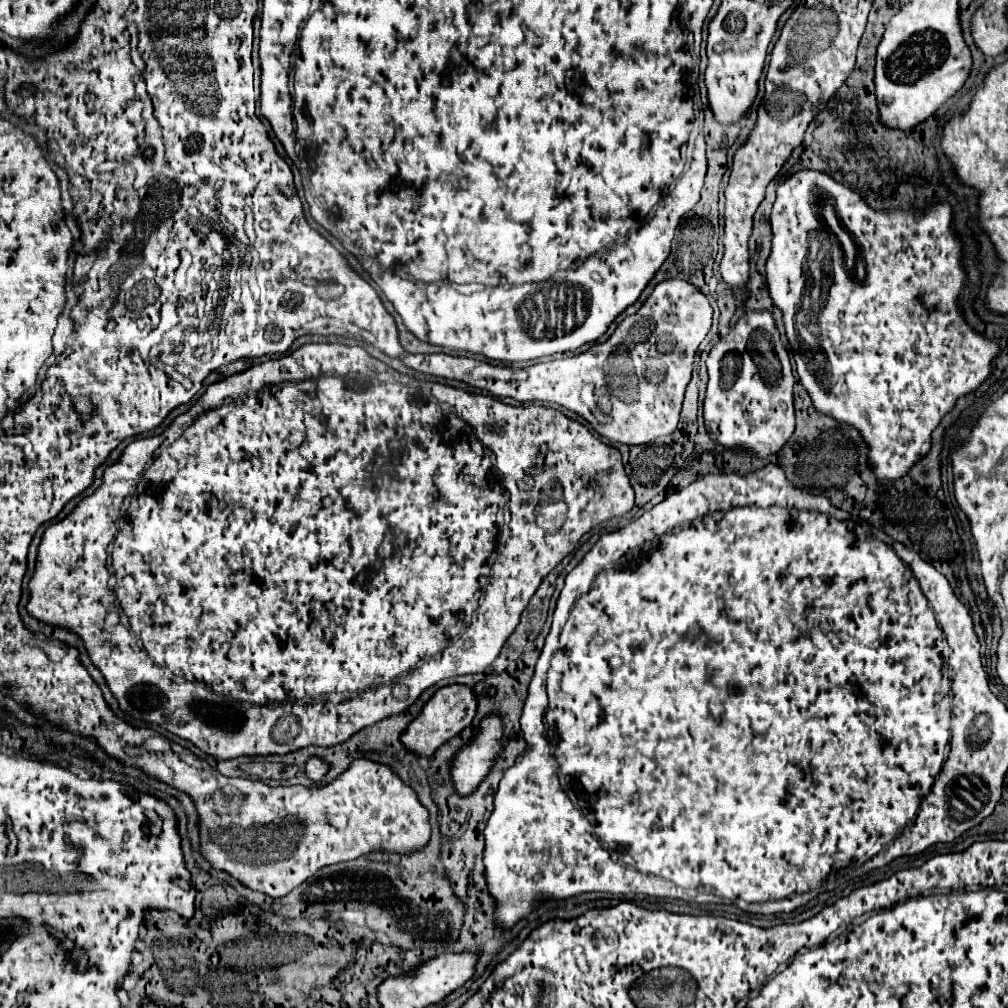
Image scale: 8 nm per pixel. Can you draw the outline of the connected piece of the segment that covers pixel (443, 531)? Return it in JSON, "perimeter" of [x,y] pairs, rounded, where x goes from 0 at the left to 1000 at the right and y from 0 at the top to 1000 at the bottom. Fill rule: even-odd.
{"perimeter":[[[304,340],[304,342],[300,342],[300,344],[296,344],[296,346],[292,346],[292,348],[290,348],[290,350],[288,350],[288,352],[282,352],[282,354],[278,354],[278,356],[268,356],[268,358],[262,358],[262,360],[256,360],[256,362],[250,362],[250,364],[246,364],[246,370],[244,370],[244,368],[240,368],[240,370],[234,370],[234,372],[228,372],[228,374],[222,374],[222,376],[220,376],[220,378],[216,378],[216,380],[212,380],[212,382],[208,382],[208,384],[206,384],[206,388],[204,388],[204,390],[202,390],[202,392],[200,392],[200,394],[198,394],[198,398],[196,398],[196,400],[194,400],[194,402],[190,402],[190,406],[188,406],[188,408],[187,408],[187,410],[183,410],[183,412],[179,412],[179,414],[178,414],[178,413],[176,413],[176,414],[175,414],[175,415],[174,415],[174,416],[173,416],[173,418],[172,418],[172,419],[171,419],[171,420],[170,420],[170,421],[169,421],[169,423],[168,423],[168,424],[167,424],[167,425],[166,425],[166,426],[165,426],[165,427],[164,427],[164,428],[163,428],[163,429],[162,429],[162,430],[161,430],[161,431],[160,431],[160,432],[159,432],[159,433],[156,433],[156,434],[155,434],[155,433],[152,433],[152,434],[147,434],[147,436],[135,436],[135,438],[131,438],[131,439],[129,439],[129,441],[127,441],[127,443],[125,443],[125,445],[123,445],[123,447],[121,447],[121,451],[119,451],[119,455],[117,455],[117,457],[115,457],[115,459],[111,459],[111,461],[107,461],[107,463],[105,463],[105,465],[103,465],[103,469],[101,469],[101,479],[99,479],[99,483],[97,483],[97,485],[95,485],[95,487],[93,487],[93,489],[91,489],[91,491],[89,491],[89,493],[83,493],[83,495],[81,495],[81,497],[79,497],[79,499],[77,499],[77,501],[75,501],[75,505],[73,505],[73,507],[71,507],[71,509],[69,509],[69,511],[65,511],[65,513],[63,513],[63,515],[62,515],[62,517],[58,517],[58,519],[52,519],[52,521],[50,521],[50,523],[48,523],[48,525],[46,525],[46,527],[44,527],[44,531],[42,531],[42,537],[40,537],[40,543],[38,543],[38,553],[36,553],[36,566],[34,566],[34,570],[32,570],[32,574],[30,574],[30,578],[28,578],[28,584],[30,584],[30,596],[28,596],[28,600],[26,600],[26,604],[28,604],[28,608],[30,608],[30,610],[32,610],[32,612],[34,612],[34,614],[38,614],[38,616],[42,616],[42,618],[48,618],[48,620],[58,620],[58,622],[65,622],[65,624],[69,624],[69,626],[71,626],[71,628],[75,628],[75,630],[77,630],[77,632],[79,632],[79,634],[81,634],[81,638],[83,638],[83,642],[85,642],[85,648],[87,648],[87,652],[89,652],[89,656],[91,656],[91,658],[93,658],[93,660],[95,660],[95,662],[97,662],[97,664],[99,664],[99,668],[101,668],[101,670],[103,670],[103,676],[105,676],[105,680],[107,680],[107,684],[109,684],[109,686],[111,686],[111,689],[113,689],[113,693],[115,693],[115,695],[117,695],[117,699],[119,699],[119,705],[121,705],[121,707],[123,707],[123,709],[129,709],[129,711],[131,711],[131,713],[137,713],[137,715],[145,715],[145,717],[153,717],[153,719],[159,719],[159,721],[163,721],[163,723],[167,723],[167,725],[169,725],[169,727],[173,727],[173,729],[177,729],[177,731],[179,731],[179,733],[185,733],[185,735],[188,735],[188,737],[190,737],[190,739],[194,739],[194,741],[196,741],[196,743],[198,743],[198,745],[202,745],[202,747],[204,747],[204,749],[210,749],[210,751],[212,751],[212,753],[234,753],[234,751],[248,751],[248,749],[284,749],[284,747],[288,747],[288,745],[294,745],[294,743],[300,743],[300,741],[306,741],[306,739],[315,739],[315,741],[329,741],[329,739],[335,739],[335,737],[341,737],[341,735],[343,735],[343,733],[347,733],[347,731],[349,731],[349,729],[351,729],[351,727],[355,727],[355,725],[357,725],[357,723],[361,723],[361,721],[365,721],[365,719],[371,719],[371,717],[373,717],[373,715],[379,715],[379,713],[383,713],[383,711],[387,711],[387,709],[395,709],[395,707],[399,707],[399,705],[401,705],[401,703],[405,703],[405,701],[407,701],[407,699],[409,699],[409,697],[411,697],[411,695],[413,695],[413,693],[415,693],[415,689],[417,689],[417,688],[419,688],[419,686],[421,686],[421,684],[425,684],[425,682],[429,682],[429,680],[433,680],[433,678],[435,678],[435,676],[438,676],[438,674],[444,674],[444,672],[454,672],[454,670],[464,670],[464,668],[480,668],[480,666],[482,666],[482,664],[484,664],[484,660],[486,660],[486,658],[488,658],[488,656],[490,656],[490,654],[492,654],[492,652],[494,652],[494,650],[496,650],[496,644],[498,644],[498,642],[500,642],[500,638],[502,638],[502,634],[504,634],[504,632],[506,632],[506,630],[508,630],[508,628],[510,628],[510,624],[512,624],[512,620],[514,620],[514,616],[516,616],[516,610],[518,610],[518,606],[520,606],[520,604],[522,604],[522,600],[524,600],[524,596],[526,596],[526,592],[528,592],[528,590],[530,590],[530,588],[532,588],[532,584],[534,584],[534,582],[536,582],[536,578],[538,578],[538,574],[540,574],[540,572],[542,572],[542,570],[544,570],[544,568],[546,568],[546,566],[548,566],[548,564],[550,564],[550,563],[552,563],[552,561],[554,561],[554,559],[556,559],[556,557],[558,557],[558,555],[560,555],[560,553],[562,553],[562,551],[563,551],[563,549],[567,549],[567,547],[569,547],[569,543],[571,543],[571,541],[573,541],[573,537],[575,537],[575,535],[577,535],[577,531],[579,531],[579,529],[583,529],[583,527],[585,527],[585,525],[587,525],[587,523],[589,523],[589,521],[593,521],[593,519],[597,519],[597,517],[603,517],[603,515],[607,515],[607,513],[615,513],[615,511],[619,511],[619,509],[623,509],[623,507],[625,507],[625,505],[627,505],[627,503],[629,503],[629,487],[627,487],[627,483],[625,483],[625,477],[623,477],[623,473],[621,473],[621,467],[619,467],[619,461],[617,461],[617,453],[615,453],[615,447],[613,447],[613,445],[611,445],[611,443],[607,443],[607,441],[601,441],[601,439],[597,439],[597,438],[595,438],[595,436],[591,436],[591,434],[589,434],[589,432],[587,432],[587,430],[585,430],[585,428],[583,428],[583,426],[581,426],[581,424],[579,424],[579,422],[575,422],[575,420],[573,420],[573,418],[571,418],[571,416],[565,416],[565,414],[562,414],[562,412],[560,412],[560,410],[556,410],[556,408],[552,408],[552,406],[546,406],[546,404],[532,404],[532,402],[524,402],[524,404],[510,404],[510,402],[502,402],[502,400],[496,400],[496,398],[492,398],[492,396],[490,396],[490,394],[486,394],[486,392],[468,392],[468,390],[464,390],[464,388],[458,388],[458,386],[450,386],[450,384],[444,384],[444,382],[438,382],[438,380],[433,380],[433,378],[417,378],[417,376],[411,376],[411,374],[407,374],[407,372],[401,372],[401,370],[397,370],[397,368],[393,368],[393,366],[389,366],[389,364],[385,364],[385,362],[383,362],[383,360],[379,360],[379,358],[375,358],[375,356],[371,356],[371,354],[367,354],[367,352],[365,352],[365,350],[363,350],[363,348],[361,348],[361,344],[357,344],[357,342],[339,342],[339,340]],[[460,418],[462,418],[462,420],[464,420],[464,422],[466,422],[466,424],[468,424],[468,426],[470,426],[470,428],[472,428],[472,434],[476,434],[476,438],[480,438],[480,439],[478,439],[478,441],[480,441],[480,443],[482,443],[482,445],[486,445],[486,447],[488,447],[488,449],[490,449],[490,451],[492,451],[492,463],[494,463],[494,467],[496,467],[496,469],[492,469],[492,465],[488,465],[488,457],[484,457],[484,453],[480,453],[480,447],[478,447],[478,449],[476,449],[476,447],[474,447],[474,445],[472,445],[472,449],[468,449],[468,445],[464,445],[464,422],[460,422]],[[142,471],[143,471],[143,477],[145,477],[145,481],[139,481],[139,493],[137,493],[137,489],[135,489],[135,483],[137,483],[137,479],[139,479],[139,478],[140,478],[140,476],[141,476],[141,473],[142,473]],[[500,483],[502,483],[502,487],[504,487],[504,491],[506,491],[506,511],[508,511],[508,517],[506,517],[506,531],[504,531],[504,537],[502,537],[502,539],[498,539],[498,541],[496,541],[496,535],[494,535],[494,531],[496,531],[496,527],[498,527],[498,521],[500,521],[500,501],[502,501],[502,489],[500,489]],[[133,489],[135,489],[135,493],[131,493],[131,497],[129,497],[129,499],[127,499],[127,505],[125,505],[125,509],[123,509],[123,513],[119,513],[119,503],[121,503],[121,499],[123,499],[123,495],[125,495],[125,493],[129,493],[129,491],[133,491]],[[111,537],[113,537],[113,545],[111,545],[111,563],[113,563],[113,572],[115,572],[115,580],[113,580],[113,586],[111,586],[111,584],[109,584],[109,582],[107,582],[107,564],[105,564],[105,553],[107,553],[107,551],[105,551],[105,541],[107,541],[107,539],[111,539]],[[115,596],[117,596],[117,600],[119,600],[119,604],[121,604],[121,608],[123,608],[123,610],[125,610],[125,612],[127,612],[127,618],[129,618],[129,624],[131,624],[131,626],[129,626],[129,624],[125,624],[125,622],[123,622],[123,620],[121,620],[121,618],[119,618],[119,610],[117,610],[117,608],[119,608],[119,604],[117,604],[117,600],[115,600]],[[248,600],[262,600],[262,604],[258,604],[258,608],[248,608]],[[159,636],[171,636],[171,652],[167,652],[167,660],[163,660],[163,664],[159,664],[159,662],[157,662],[157,660],[159,660],[159,656],[155,656],[155,652],[159,652]]]}

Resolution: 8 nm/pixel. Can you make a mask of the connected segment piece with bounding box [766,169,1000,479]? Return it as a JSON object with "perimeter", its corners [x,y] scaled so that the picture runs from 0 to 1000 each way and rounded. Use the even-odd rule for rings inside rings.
{"perimeter":[[[796,168],[772,186],[764,213],[768,235],[760,261],[762,289],[778,313],[780,334],[792,362],[794,380],[804,390],[812,408],[823,410],[827,416],[839,418],[855,430],[863,441],[861,457],[871,475],[899,471],[923,447],[923,428],[929,426],[935,412],[946,404],[950,394],[966,388],[980,376],[984,356],[992,348],[986,338],[968,330],[950,307],[948,299],[958,271],[952,263],[952,241],[942,225],[942,209],[940,203],[927,203],[919,211],[865,209],[857,197],[829,182],[821,172]],[[821,201],[827,213],[833,215],[833,225],[847,241],[847,251],[853,255],[847,261],[847,271],[857,283],[841,267],[841,245],[833,241],[815,217]],[[806,259],[813,259],[812,269],[804,267]]]}

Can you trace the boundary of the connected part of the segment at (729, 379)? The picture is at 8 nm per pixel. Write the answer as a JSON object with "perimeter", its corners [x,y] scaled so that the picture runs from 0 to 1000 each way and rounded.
{"perimeter":[[[742,309],[702,352],[702,386],[698,416],[708,438],[718,443],[738,443],[750,453],[764,453],[788,430],[788,372],[784,352],[764,309]]]}

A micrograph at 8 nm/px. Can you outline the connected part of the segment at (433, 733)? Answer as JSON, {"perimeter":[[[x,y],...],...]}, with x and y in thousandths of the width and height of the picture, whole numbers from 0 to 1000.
{"perimeter":[[[462,680],[437,682],[423,695],[423,699],[415,707],[415,711],[397,729],[397,737],[403,743],[409,743],[409,747],[413,747],[417,751],[427,751],[438,737],[442,737],[444,733],[452,731],[460,721],[464,721],[468,717],[470,709],[472,709],[472,691],[470,691],[470,688],[468,688],[466,682],[462,682]]]}

